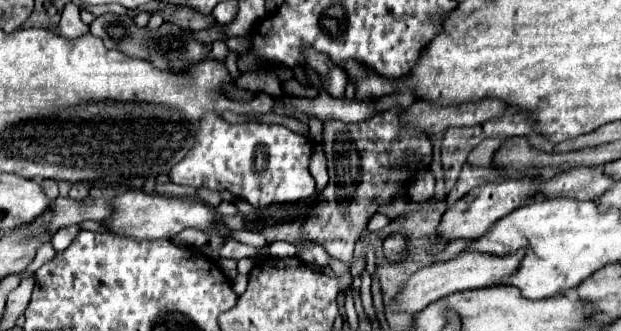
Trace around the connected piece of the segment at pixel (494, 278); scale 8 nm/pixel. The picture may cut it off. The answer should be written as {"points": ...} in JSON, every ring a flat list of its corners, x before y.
{"points":[[519,248,517,252,503,254,503,256,463,250,447,262,437,262,437,264,431,264,427,268,421,268,409,278,403,292,397,296,397,310,407,310,407,312,415,314,415,312,421,312,427,304,437,302,437,300,441,300,449,294,455,294,455,292,501,286,503,278,509,278,519,270,523,256,525,256,525,248]]}

